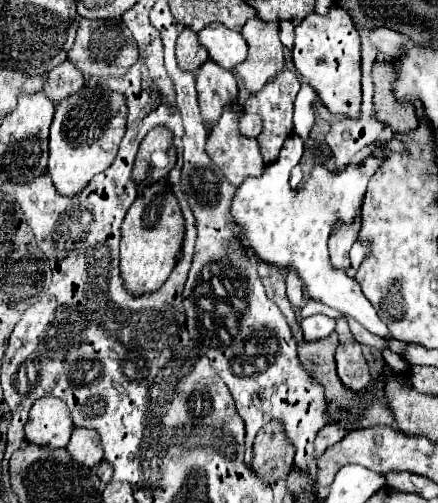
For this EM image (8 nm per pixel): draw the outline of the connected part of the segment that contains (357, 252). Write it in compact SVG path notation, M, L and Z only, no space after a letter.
M356 240L356 244L352 246L350 250L350 260L353 261L353 268L359 268L360 262L362 262L364 256L368 254L366 248L368 248L368 244L366 244L366 242L358 242L358 240Z

